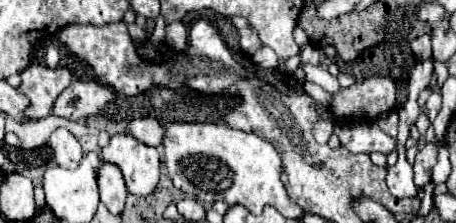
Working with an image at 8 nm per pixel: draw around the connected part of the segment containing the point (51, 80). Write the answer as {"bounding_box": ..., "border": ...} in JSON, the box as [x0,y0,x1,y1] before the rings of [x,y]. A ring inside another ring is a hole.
{"bounding_box":[19,64,73,118],"border":[[[31,64],[21,72],[23,84],[19,90],[29,96],[31,106],[25,110],[29,118],[45,118],[53,110],[57,96],[71,84],[73,72],[69,68],[47,68],[41,64]]]}

